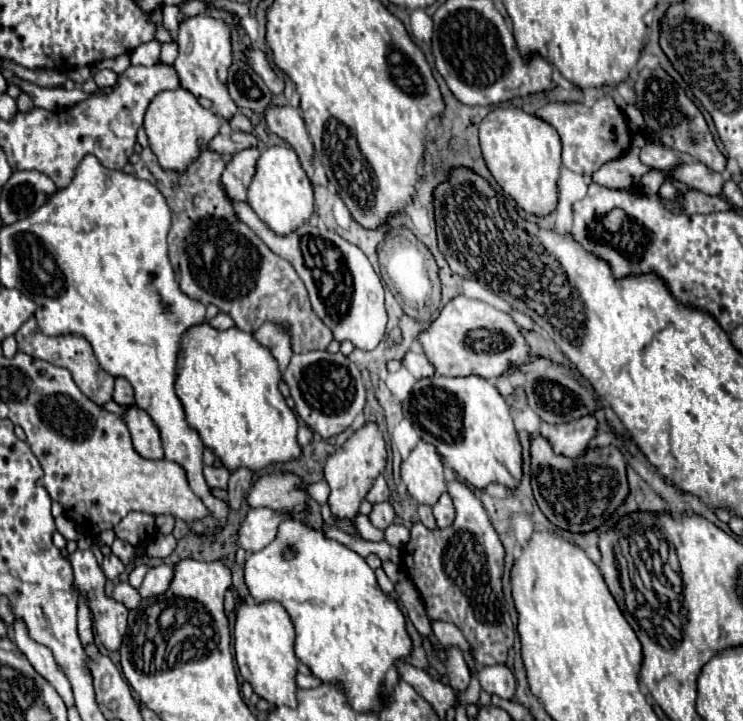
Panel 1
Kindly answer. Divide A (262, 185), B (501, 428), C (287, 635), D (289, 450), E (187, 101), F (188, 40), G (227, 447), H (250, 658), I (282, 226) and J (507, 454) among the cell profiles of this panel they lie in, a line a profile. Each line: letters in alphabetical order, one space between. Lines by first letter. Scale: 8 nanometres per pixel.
A I
B J
C H
D G
E
F

